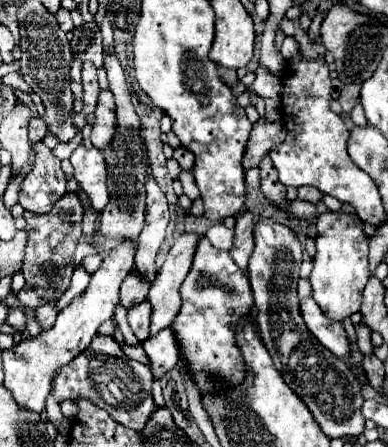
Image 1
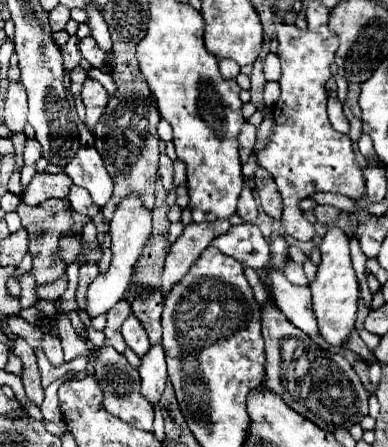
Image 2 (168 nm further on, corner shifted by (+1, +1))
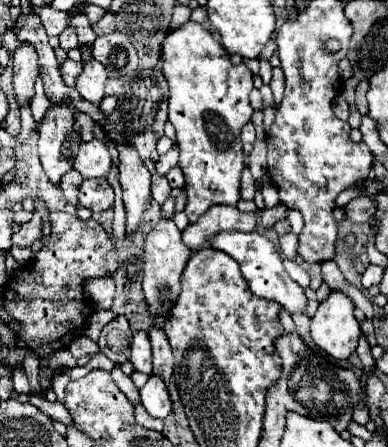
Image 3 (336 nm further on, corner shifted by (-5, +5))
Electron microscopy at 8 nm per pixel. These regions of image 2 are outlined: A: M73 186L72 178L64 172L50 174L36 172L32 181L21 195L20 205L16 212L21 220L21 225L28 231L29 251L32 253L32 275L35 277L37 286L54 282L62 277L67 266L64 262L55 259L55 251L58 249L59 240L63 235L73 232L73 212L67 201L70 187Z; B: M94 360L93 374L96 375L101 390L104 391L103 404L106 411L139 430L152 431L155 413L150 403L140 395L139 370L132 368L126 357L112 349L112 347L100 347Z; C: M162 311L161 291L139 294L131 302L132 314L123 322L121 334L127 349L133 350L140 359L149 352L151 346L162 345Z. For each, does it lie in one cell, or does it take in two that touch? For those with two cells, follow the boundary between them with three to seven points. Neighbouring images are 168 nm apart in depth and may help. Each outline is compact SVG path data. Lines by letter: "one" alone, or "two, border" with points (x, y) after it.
A: two, border (66, 199), (50, 198), (35, 205), (29, 205), (20, 201)
B: one
C: two, border (133, 313), (143, 327), (151, 345)

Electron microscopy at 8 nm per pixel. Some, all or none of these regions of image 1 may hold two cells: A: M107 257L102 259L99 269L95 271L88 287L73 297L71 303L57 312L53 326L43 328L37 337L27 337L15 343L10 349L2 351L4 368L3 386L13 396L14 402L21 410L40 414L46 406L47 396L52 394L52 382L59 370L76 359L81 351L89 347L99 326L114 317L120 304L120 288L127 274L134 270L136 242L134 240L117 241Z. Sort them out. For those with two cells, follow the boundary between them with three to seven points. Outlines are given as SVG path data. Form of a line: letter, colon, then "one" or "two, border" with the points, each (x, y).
A: one

